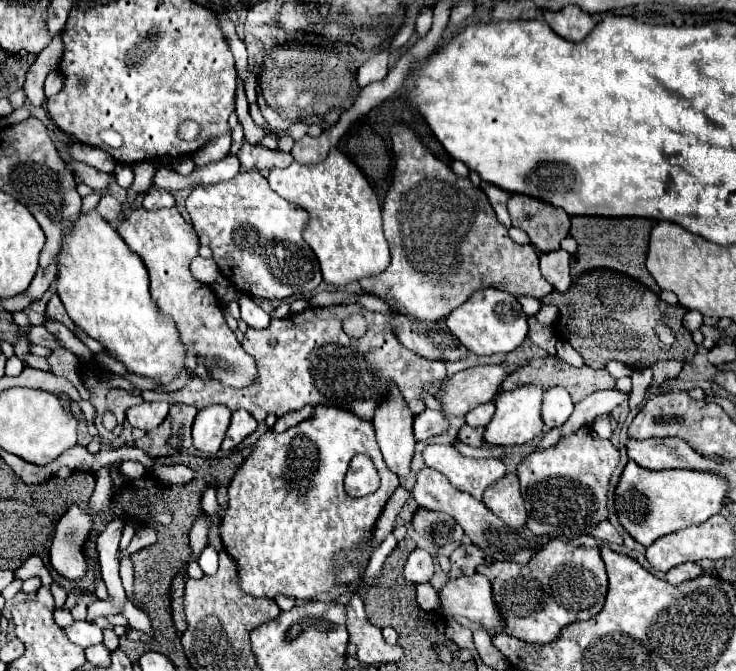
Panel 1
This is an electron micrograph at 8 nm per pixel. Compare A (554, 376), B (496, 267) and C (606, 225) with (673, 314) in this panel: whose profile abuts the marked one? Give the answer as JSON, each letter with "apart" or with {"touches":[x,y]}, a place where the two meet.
{"A":{"touches":[595,368]},"B":{"touches":[546,294]},"C":{"touches":[624,273]}}

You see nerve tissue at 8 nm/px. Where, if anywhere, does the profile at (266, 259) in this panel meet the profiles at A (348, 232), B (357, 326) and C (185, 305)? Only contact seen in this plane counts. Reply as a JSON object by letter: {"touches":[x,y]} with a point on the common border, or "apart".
{"A":{"touches":[304,226]},"B":"apart","C":{"touches":[196,233]}}

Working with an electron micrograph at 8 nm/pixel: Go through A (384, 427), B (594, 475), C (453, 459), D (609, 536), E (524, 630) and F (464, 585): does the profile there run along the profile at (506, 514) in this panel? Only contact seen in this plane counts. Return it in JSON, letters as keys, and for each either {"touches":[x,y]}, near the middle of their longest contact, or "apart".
{"A":"apart","B":{"touches":[522,497]},"C":{"touches":[492,483]},"D":"apart","E":"apart","F":"apart"}

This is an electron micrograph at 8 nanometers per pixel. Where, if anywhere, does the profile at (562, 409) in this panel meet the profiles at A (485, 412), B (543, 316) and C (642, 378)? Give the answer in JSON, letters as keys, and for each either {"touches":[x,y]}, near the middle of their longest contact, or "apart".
{"A":"apart","B":"apart","C":"apart"}

